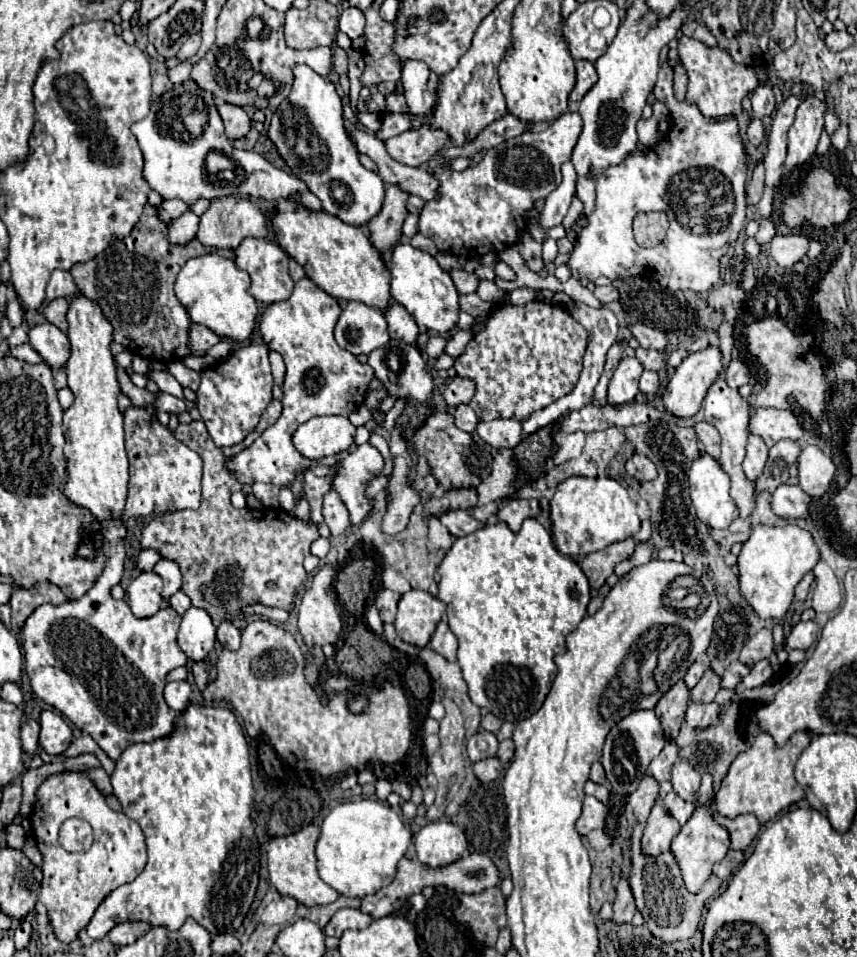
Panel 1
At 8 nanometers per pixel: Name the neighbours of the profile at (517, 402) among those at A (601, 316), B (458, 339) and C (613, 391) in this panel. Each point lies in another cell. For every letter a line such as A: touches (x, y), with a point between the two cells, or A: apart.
A: touches (580, 372)
B: touches (464, 348)
C: apart

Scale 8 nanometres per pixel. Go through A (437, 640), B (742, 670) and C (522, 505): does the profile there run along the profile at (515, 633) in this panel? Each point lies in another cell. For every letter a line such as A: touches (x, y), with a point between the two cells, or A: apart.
A: touches (454, 635)
B: apart
C: touches (520, 526)

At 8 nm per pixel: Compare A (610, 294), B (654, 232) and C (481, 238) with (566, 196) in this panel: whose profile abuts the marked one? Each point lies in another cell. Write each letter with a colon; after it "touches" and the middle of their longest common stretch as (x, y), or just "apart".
A: apart
B: apart
C: touches (561, 179)

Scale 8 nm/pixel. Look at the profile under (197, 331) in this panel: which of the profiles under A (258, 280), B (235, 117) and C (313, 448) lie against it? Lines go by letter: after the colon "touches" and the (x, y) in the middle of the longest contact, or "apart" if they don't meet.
A: apart
B: apart
C: apart

